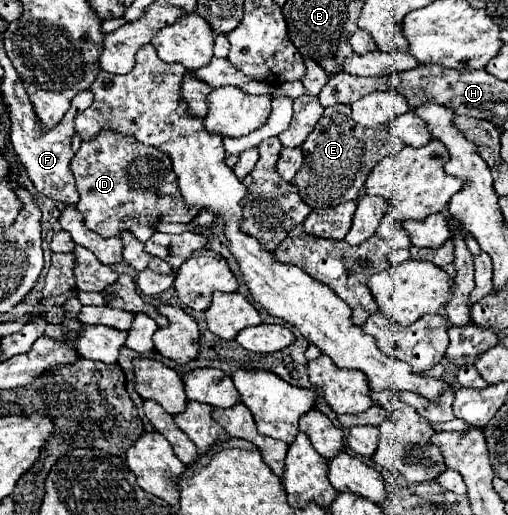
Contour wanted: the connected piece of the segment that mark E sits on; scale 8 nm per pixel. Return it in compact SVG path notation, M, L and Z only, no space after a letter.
M330 106L324 110L324 116L318 120L314 132L302 144L304 164L294 176L292 186L296 186L302 200L306 200L306 204L314 210L356 200L378 160L382 160L388 152L398 152L402 146L404 144L388 132L378 136L378 128L362 128L356 124L350 118L350 106Z

